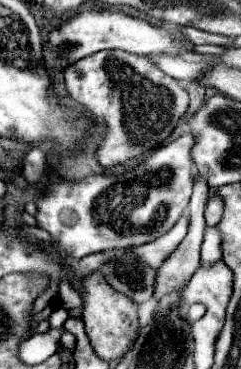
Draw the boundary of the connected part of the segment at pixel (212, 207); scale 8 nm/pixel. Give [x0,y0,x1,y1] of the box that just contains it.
[205,197,223,227]

